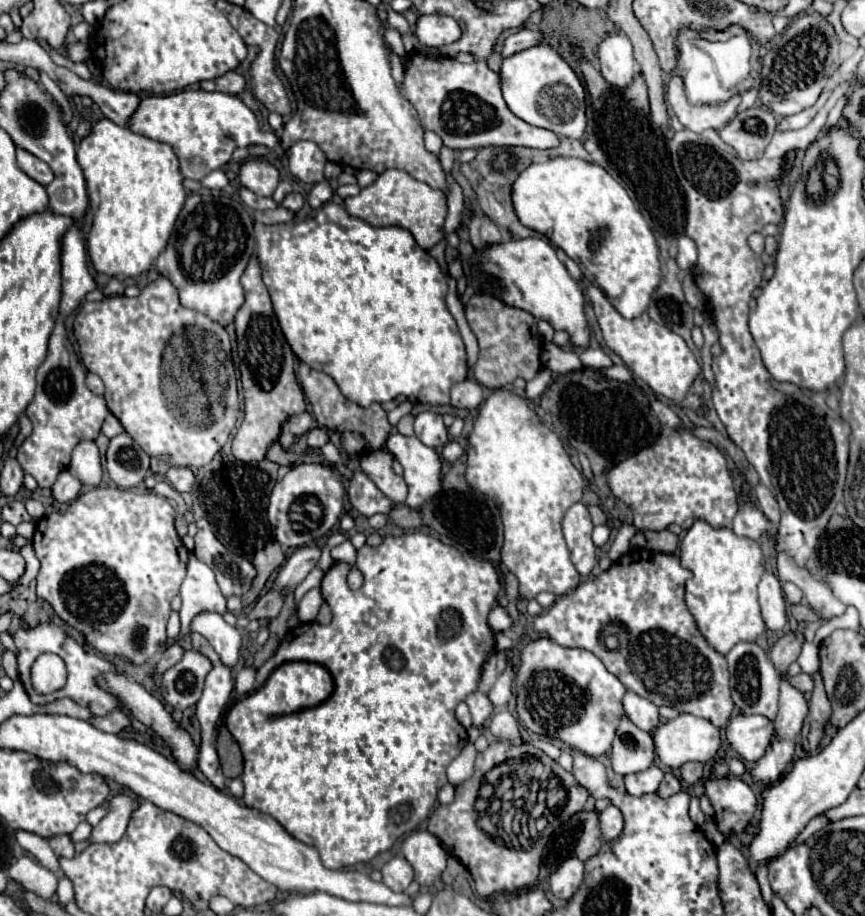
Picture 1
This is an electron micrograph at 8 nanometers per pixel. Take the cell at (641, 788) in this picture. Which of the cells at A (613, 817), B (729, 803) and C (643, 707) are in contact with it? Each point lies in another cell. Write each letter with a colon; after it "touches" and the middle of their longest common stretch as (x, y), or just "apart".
A: apart
B: apart
C: apart

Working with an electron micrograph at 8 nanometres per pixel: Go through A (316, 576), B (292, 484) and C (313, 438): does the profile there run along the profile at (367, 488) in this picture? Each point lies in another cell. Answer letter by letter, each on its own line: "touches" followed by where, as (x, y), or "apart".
A: apart
B: touches (346, 492)
C: apart

